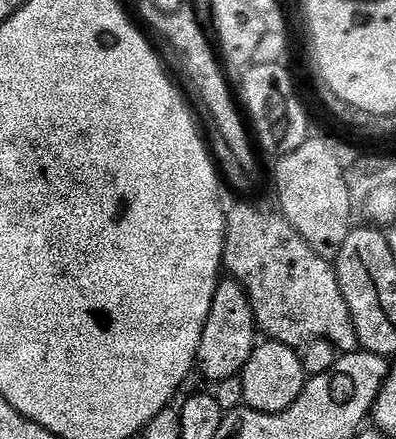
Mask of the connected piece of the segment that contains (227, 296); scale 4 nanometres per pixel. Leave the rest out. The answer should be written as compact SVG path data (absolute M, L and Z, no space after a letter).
M235 279L220 280L199 344L198 368L200 370L203 368L204 375L212 383L240 376L255 350L257 344L255 333L257 334L255 311L251 305L251 298L247 296L247 290Z

